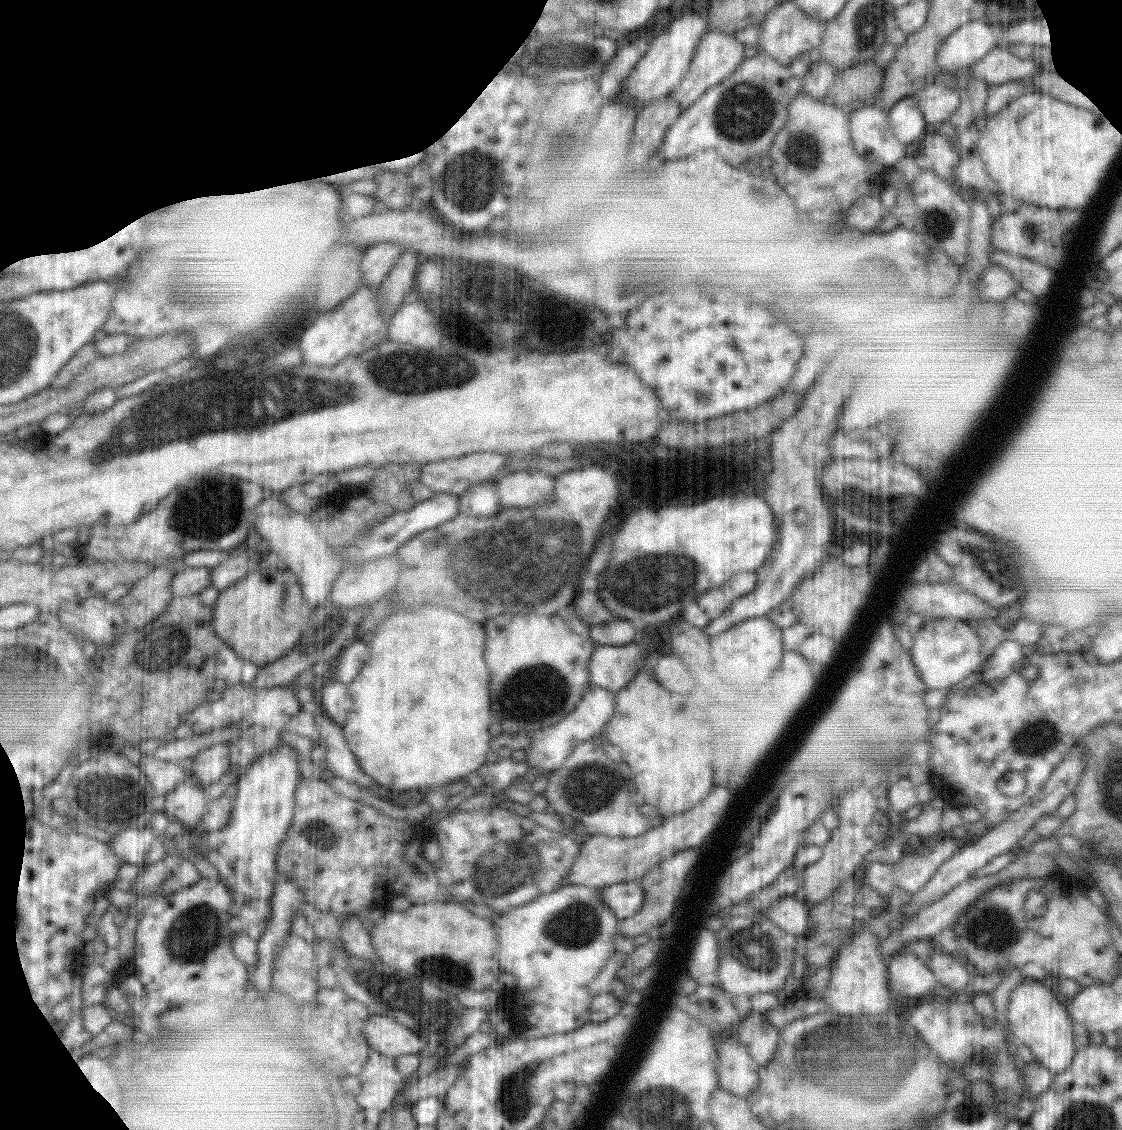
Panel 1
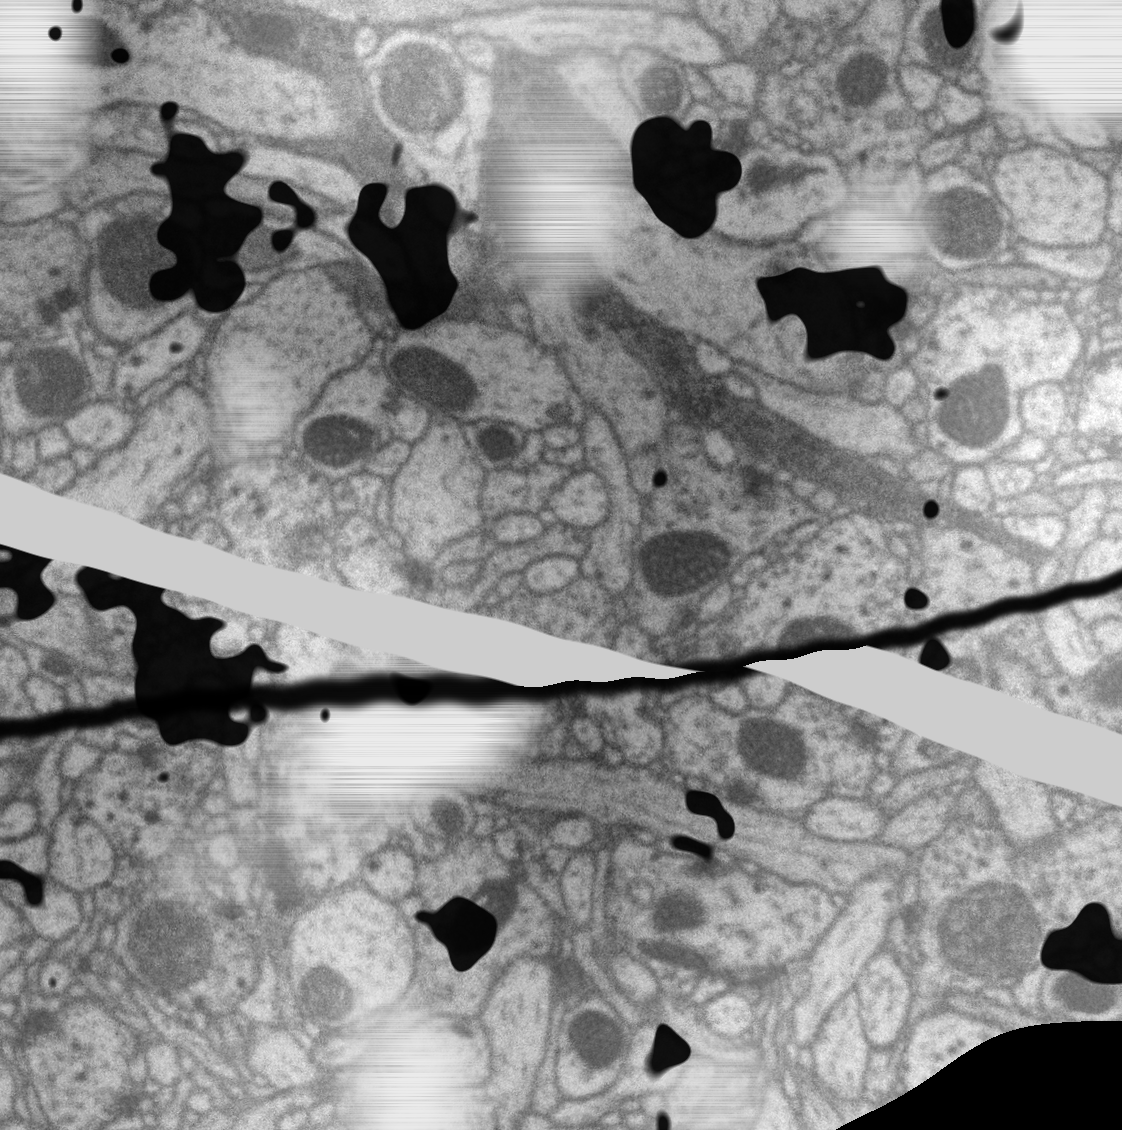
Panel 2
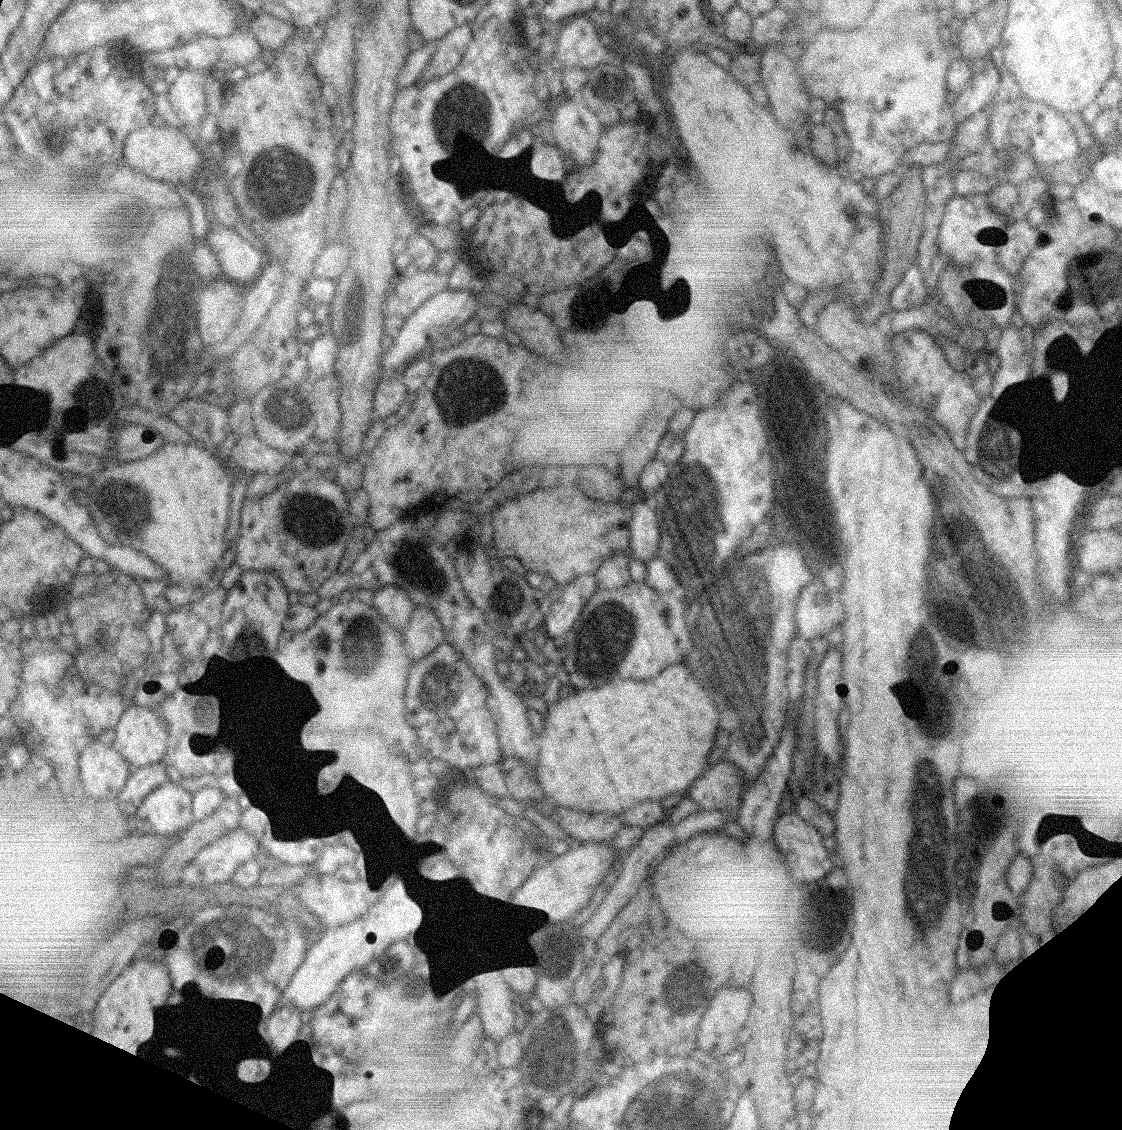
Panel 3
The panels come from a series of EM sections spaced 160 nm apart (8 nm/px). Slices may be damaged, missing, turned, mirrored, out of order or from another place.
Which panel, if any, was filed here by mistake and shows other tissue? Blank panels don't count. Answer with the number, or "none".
none

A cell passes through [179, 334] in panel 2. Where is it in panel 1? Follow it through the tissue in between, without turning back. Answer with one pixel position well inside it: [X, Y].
[244, 852]

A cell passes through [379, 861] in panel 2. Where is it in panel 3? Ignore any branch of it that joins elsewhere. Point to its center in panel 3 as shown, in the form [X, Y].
[253, 455]

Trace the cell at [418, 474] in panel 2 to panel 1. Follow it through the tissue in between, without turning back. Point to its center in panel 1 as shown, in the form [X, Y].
[664, 738]

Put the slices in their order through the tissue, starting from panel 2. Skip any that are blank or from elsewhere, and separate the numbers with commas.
2, 3, 1

